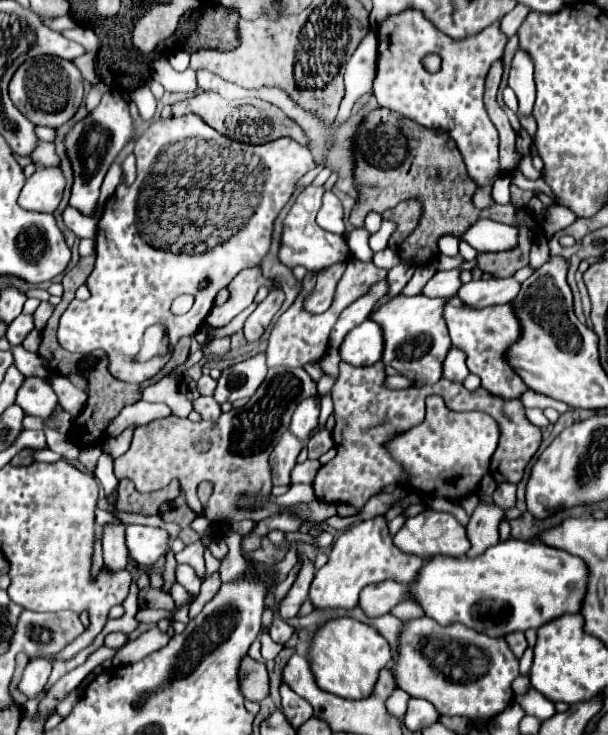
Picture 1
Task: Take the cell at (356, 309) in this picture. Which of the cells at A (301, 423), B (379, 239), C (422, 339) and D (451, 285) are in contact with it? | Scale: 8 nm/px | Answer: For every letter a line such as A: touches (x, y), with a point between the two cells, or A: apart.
A: apart
B: apart
C: touches (375, 307)
D: apart

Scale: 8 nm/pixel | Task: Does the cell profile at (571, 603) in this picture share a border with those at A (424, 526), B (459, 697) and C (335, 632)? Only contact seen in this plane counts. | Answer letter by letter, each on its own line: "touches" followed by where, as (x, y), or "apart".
A: touches (445, 554)
B: touches (462, 625)
C: apart

